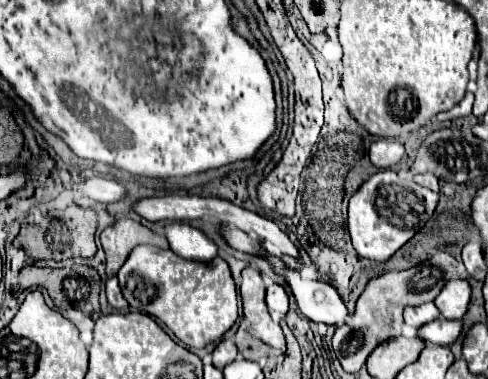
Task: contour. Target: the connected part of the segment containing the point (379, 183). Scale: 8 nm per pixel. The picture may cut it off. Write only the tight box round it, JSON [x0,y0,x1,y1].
[348,170,438,262]

